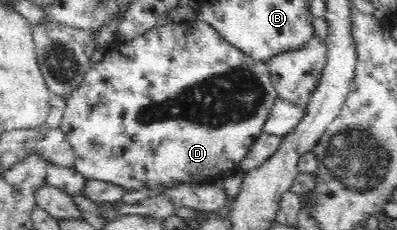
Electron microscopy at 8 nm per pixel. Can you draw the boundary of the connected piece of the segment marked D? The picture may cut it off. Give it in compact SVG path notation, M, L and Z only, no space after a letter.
M200 19L176 24L170 22L162 26L157 24L150 31L136 35L131 41L124 41L119 48L106 51L104 59L85 74L78 89L65 98L67 107L60 127L75 151L73 166L76 171L79 171L85 178L107 181L120 186L128 193L144 187L154 189L164 185L169 188L172 184L200 183L202 175L212 178L241 167L241 161L248 155L252 144L264 134L268 115L271 114L272 107L279 98L266 62L257 61L245 55L229 41L224 40L208 23Z

